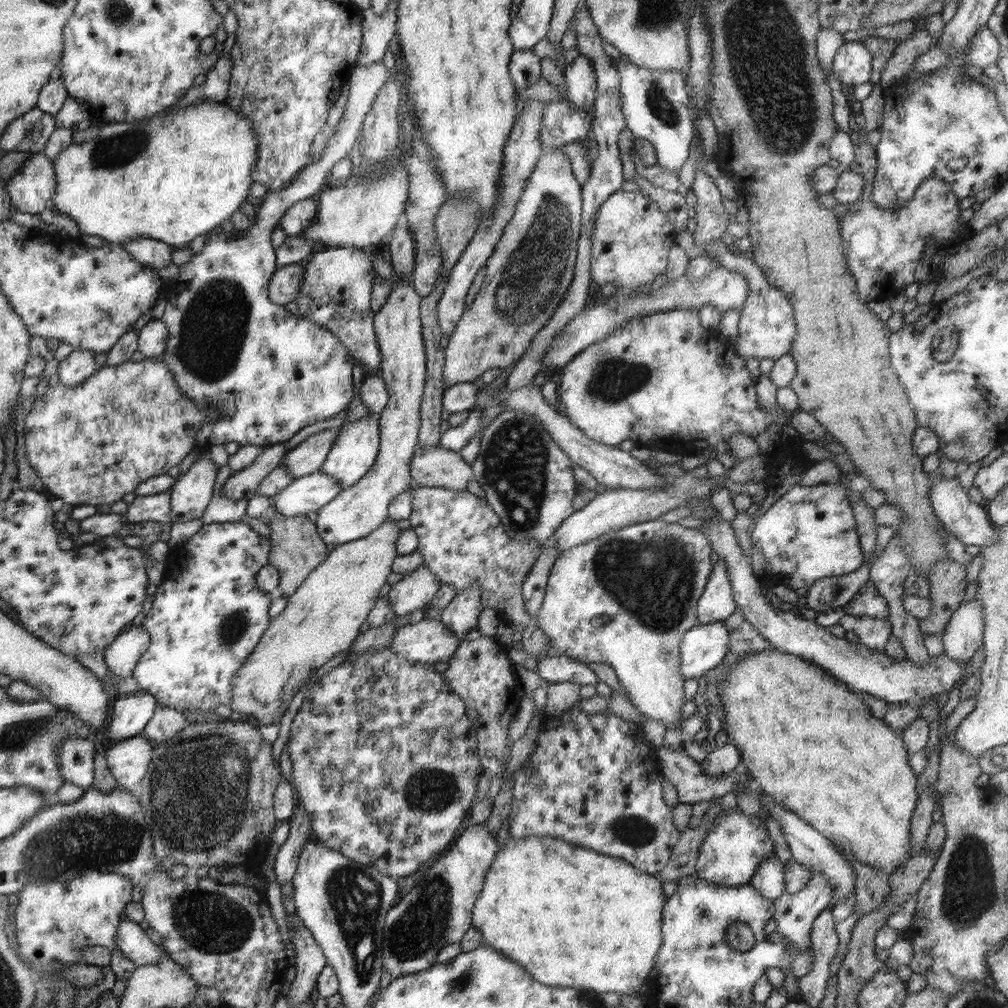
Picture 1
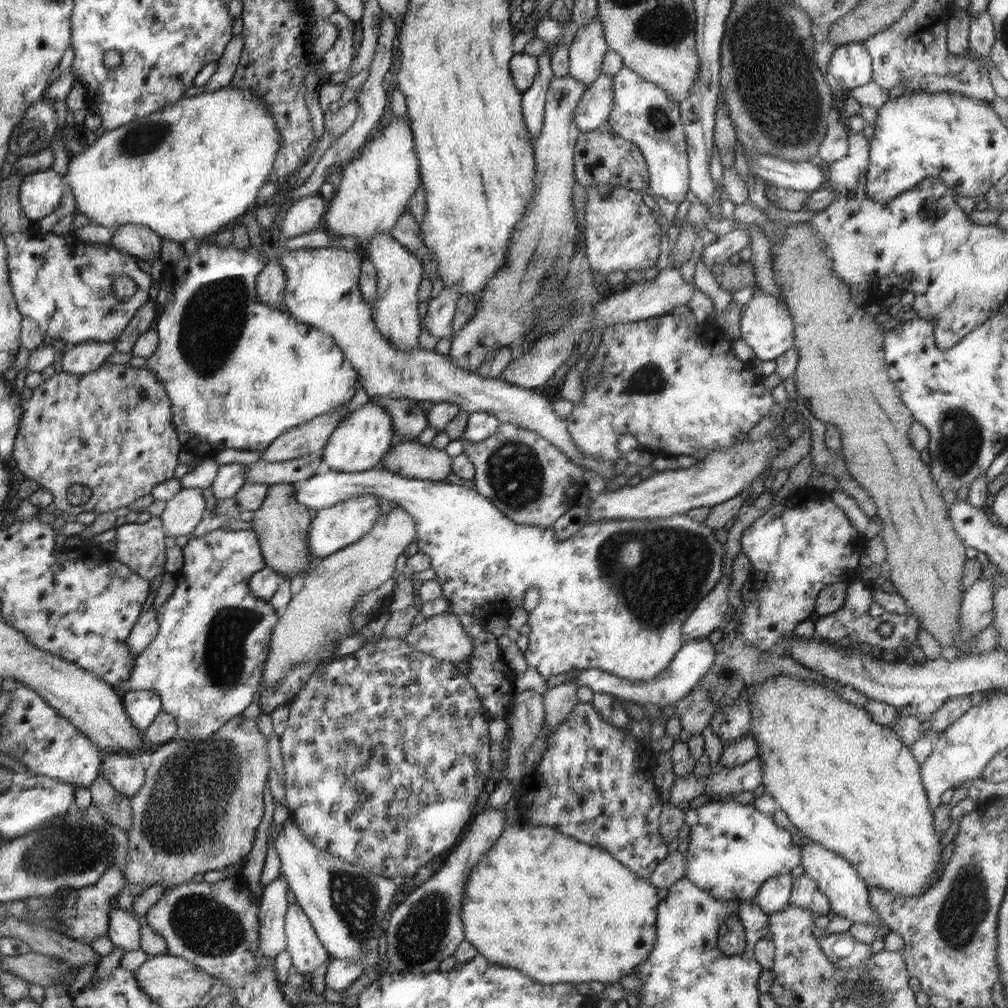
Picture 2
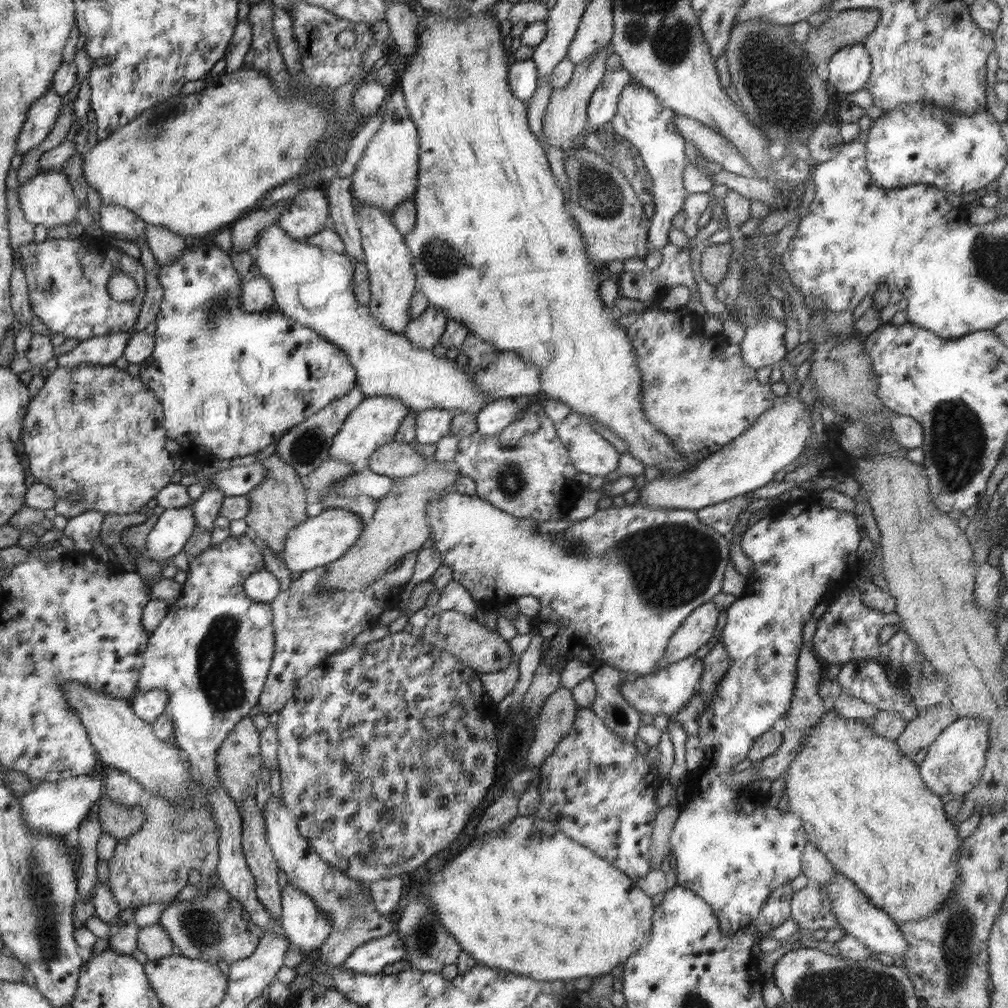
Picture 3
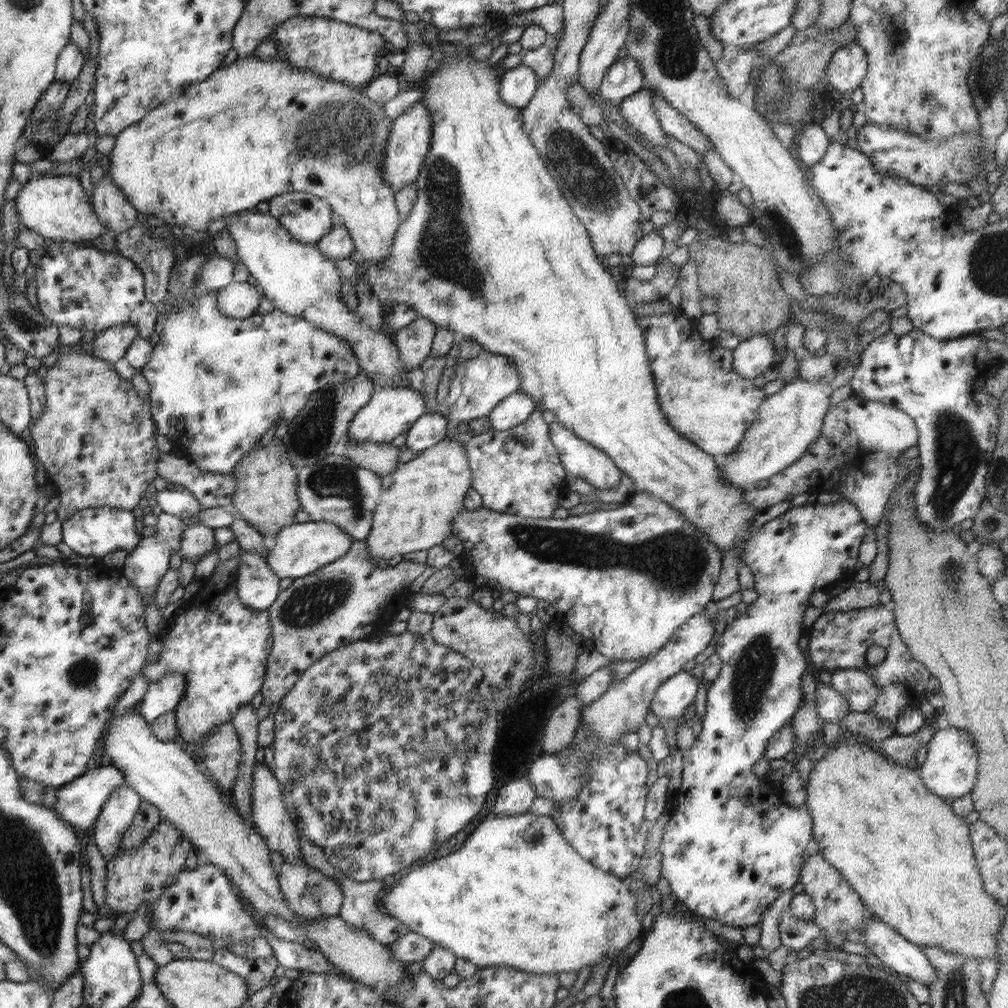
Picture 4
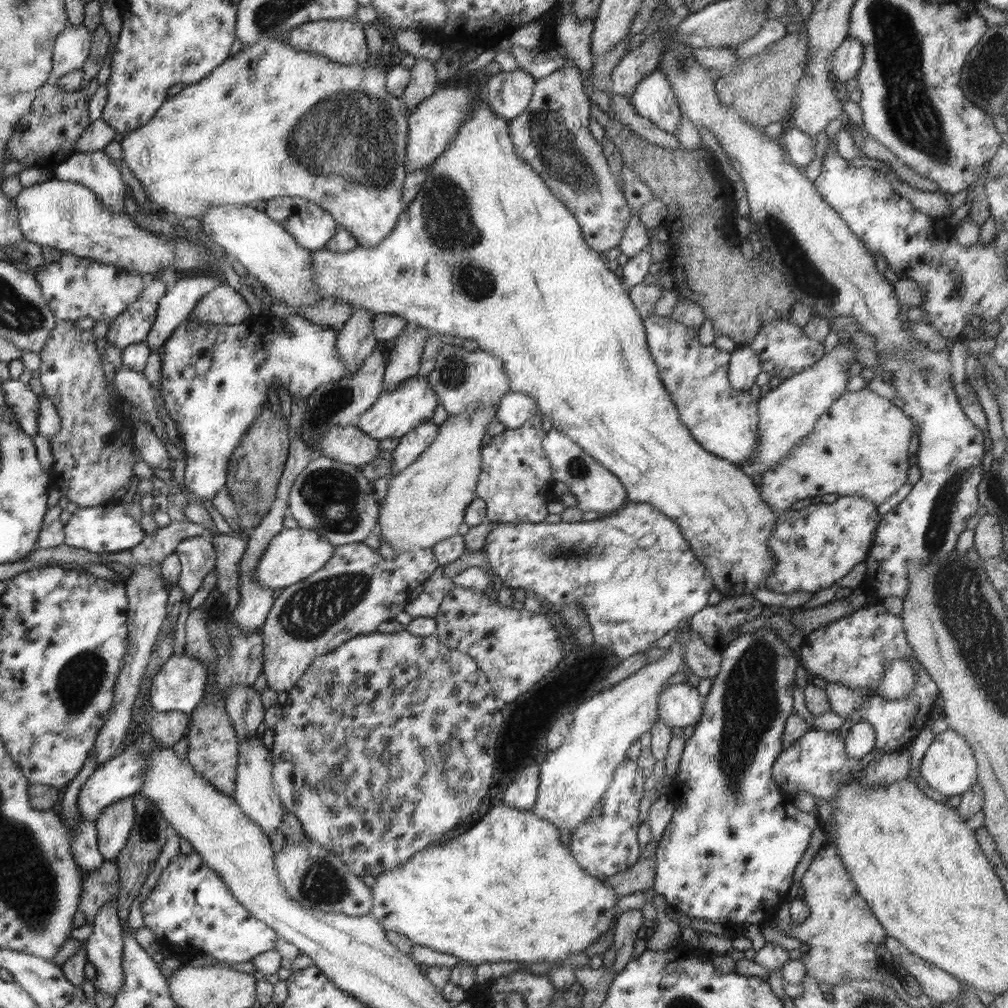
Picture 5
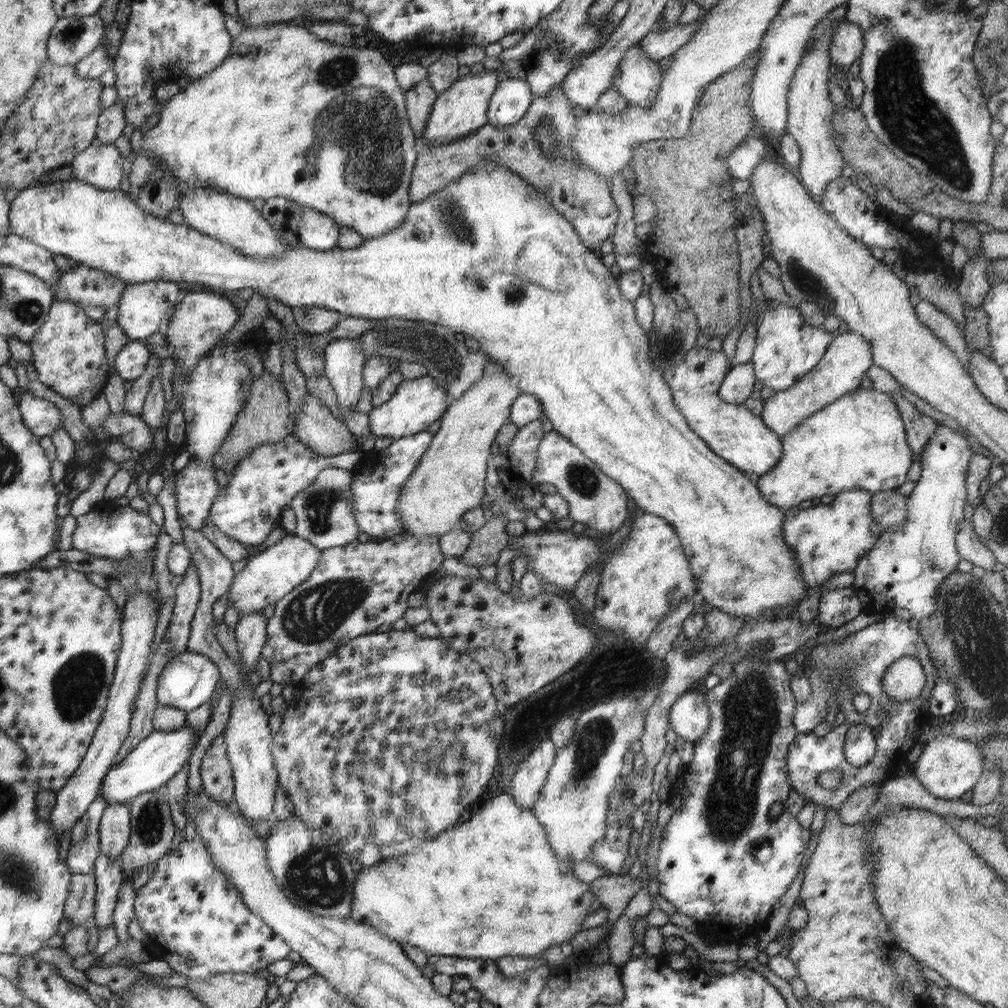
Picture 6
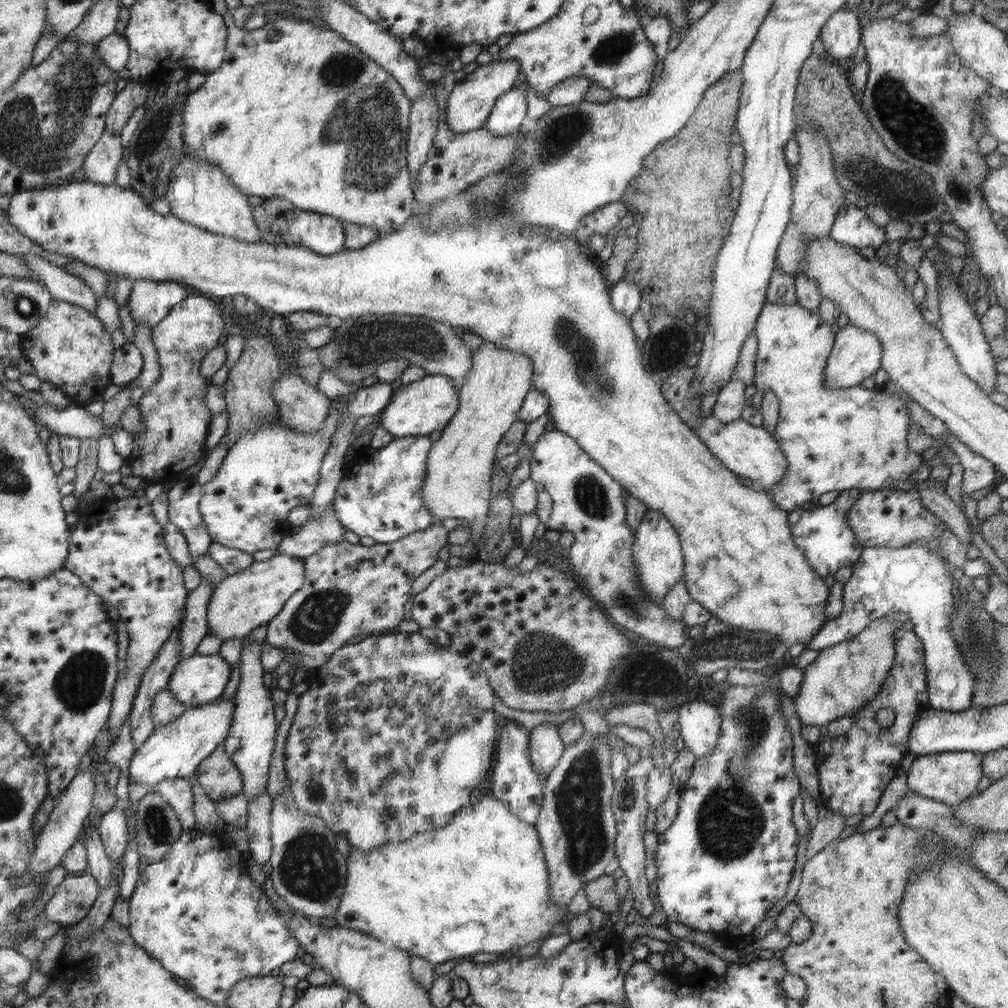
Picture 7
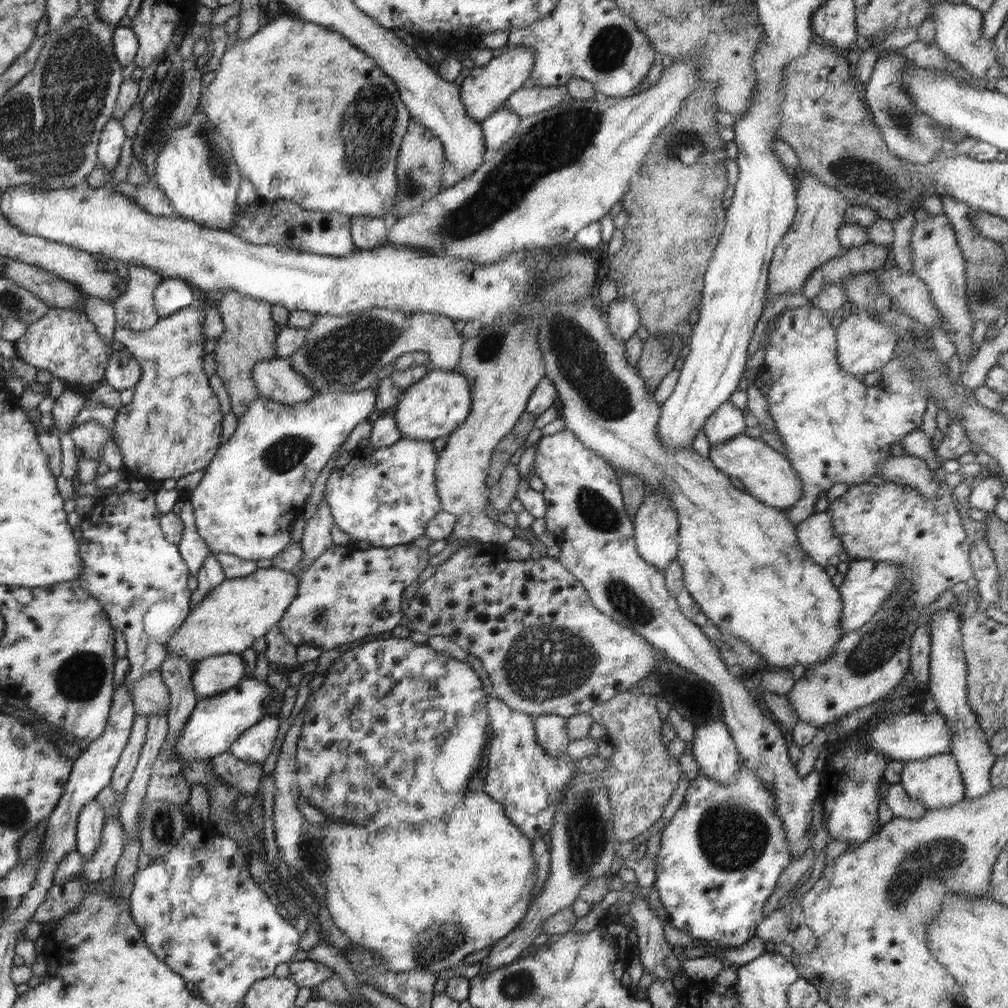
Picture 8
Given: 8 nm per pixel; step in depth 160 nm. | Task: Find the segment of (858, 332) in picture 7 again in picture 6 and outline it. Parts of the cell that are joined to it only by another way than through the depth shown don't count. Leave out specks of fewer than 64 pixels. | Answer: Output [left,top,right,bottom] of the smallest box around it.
[762,331,872,438]

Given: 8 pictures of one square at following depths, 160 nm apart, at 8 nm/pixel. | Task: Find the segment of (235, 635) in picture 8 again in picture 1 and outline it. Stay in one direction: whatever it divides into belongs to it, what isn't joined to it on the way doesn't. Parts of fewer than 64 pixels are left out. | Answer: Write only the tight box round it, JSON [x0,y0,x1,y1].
[316,270,426,545]

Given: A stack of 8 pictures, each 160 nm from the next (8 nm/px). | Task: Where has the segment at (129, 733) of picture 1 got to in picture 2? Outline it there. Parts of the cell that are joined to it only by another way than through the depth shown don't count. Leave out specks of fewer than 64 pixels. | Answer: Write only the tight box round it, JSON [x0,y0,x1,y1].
[122,690,162,732]

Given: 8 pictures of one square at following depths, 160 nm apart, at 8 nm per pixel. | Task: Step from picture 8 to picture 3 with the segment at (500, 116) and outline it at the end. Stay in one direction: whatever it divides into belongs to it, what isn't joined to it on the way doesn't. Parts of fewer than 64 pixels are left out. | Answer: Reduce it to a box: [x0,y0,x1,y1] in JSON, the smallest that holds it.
[508,59,539,101]

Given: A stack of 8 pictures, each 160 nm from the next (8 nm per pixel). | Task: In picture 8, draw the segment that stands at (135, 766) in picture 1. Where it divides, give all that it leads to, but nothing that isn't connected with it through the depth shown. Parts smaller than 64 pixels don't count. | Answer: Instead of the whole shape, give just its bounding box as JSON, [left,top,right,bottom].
[78,817,125,882]

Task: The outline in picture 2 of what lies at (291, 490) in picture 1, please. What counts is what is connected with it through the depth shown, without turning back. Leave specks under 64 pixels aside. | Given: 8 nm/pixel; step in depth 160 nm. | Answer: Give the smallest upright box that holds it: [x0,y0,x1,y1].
[295,468,726,682]

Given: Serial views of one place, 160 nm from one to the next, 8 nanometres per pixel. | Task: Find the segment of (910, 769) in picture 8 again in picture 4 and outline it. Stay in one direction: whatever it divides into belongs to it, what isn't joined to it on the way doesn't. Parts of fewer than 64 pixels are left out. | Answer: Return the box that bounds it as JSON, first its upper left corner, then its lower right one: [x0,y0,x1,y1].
[920,725,979,799]

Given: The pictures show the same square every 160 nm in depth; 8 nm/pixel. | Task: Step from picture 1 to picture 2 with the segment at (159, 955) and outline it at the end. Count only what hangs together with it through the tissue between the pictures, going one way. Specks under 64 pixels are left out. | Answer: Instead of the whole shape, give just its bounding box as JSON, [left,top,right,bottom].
[108,907,141,952]

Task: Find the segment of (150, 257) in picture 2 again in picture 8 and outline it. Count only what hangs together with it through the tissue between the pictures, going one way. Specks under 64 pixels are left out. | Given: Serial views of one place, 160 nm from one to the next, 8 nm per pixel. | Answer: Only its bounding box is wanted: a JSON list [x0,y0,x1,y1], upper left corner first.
[98,117,126,170]

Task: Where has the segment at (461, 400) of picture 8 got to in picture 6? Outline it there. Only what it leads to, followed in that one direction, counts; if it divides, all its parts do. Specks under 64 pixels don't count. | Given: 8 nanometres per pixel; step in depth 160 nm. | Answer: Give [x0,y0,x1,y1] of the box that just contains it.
[367,375,449,439]

